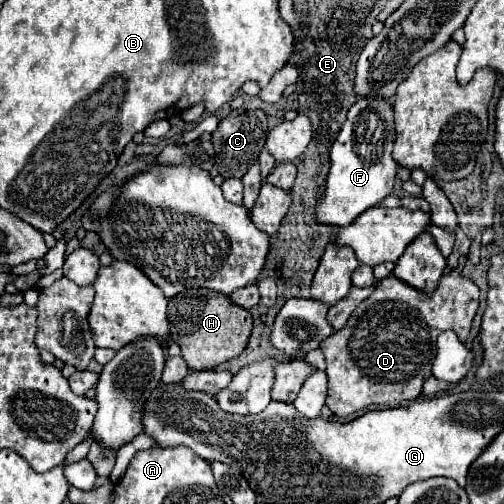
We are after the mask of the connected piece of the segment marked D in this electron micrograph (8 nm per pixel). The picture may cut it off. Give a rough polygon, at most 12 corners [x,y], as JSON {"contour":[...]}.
{"contour":[[379,280],[321,342],[337,418],[415,400],[479,288]]}

